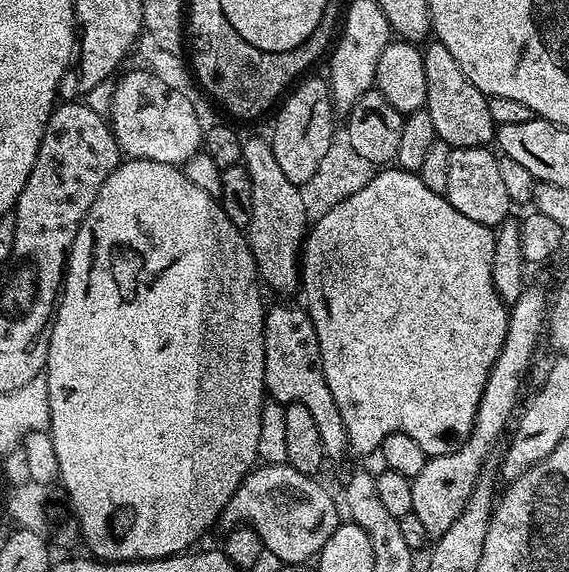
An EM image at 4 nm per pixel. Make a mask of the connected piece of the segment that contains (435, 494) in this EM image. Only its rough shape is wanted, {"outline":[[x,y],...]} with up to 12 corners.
{"outline":[[530,283],[465,444],[412,477],[412,515],[430,538],[463,514],[485,459],[518,411],[550,303]]}

